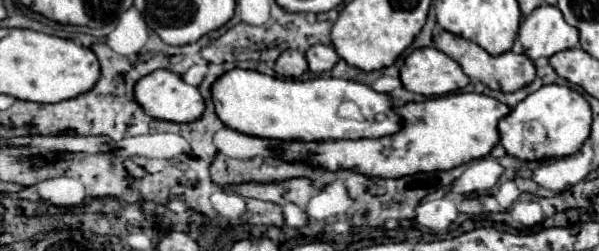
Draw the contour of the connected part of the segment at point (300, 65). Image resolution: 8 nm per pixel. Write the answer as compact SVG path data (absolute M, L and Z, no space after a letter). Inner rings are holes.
M286 49L274 65L274 71L286 79L298 79L306 69L308 69L308 61L304 53L294 51L294 49Z

